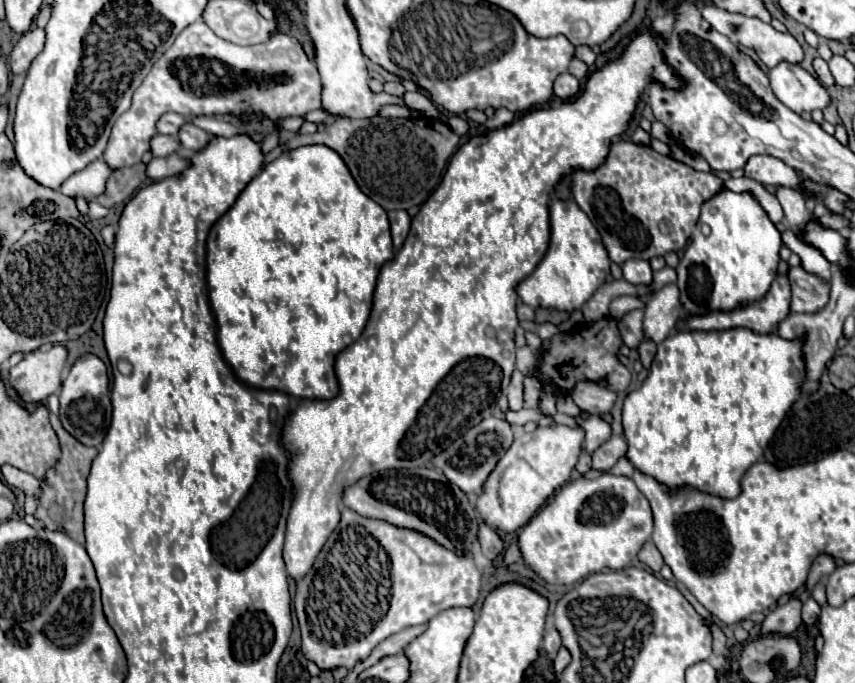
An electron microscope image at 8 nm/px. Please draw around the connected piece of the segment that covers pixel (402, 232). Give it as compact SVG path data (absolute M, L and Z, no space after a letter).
M388 211L388 217L390 217L390 229L392 229L392 243L394 243L394 249L398 251L400 245L404 243L408 231L410 231L410 215L406 211Z

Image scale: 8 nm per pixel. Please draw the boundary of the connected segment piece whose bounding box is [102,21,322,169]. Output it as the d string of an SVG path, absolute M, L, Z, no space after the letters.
M196 21L196 23L188 25L176 37L172 47L154 63L154 67L148 73L148 77L144 79L144 83L136 89L132 107L126 113L122 113L112 127L112 135L110 135L110 141L108 141L108 147L102 155L102 159L112 169L140 163L142 155L148 151L150 139L156 135L158 117L168 111L182 113L182 117L186 117L186 119L192 119L196 115L212 115L212 113L240 115L240 113L256 113L256 111L270 119L280 119L280 117L306 115L314 109L320 111L320 107L322 107L320 91L322 91L322 83L320 83L318 69L316 69L314 61L310 61L306 57L302 45L294 37L280 33L266 43L240 47L240 45L232 45L232 43L216 37L212 33L212 29L208 29L208 25L204 25L204 21Z

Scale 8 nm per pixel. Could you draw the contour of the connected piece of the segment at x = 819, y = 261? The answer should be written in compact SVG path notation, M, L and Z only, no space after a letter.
M787 230L781 234L782 243L783 238L786 239L788 247L802 259L802 267L810 273L814 273L816 277L820 277L822 281L828 281L830 279L830 269L832 269L832 263L812 245L806 245L804 241L798 241L796 234L790 230Z

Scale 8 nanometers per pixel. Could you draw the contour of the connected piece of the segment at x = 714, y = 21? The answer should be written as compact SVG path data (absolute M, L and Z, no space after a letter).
M704 3L702 5L702 17L722 35L726 35L732 43L736 45L744 45L750 47L758 53L758 57L772 69L774 65L778 65L780 61L792 61L792 63L800 63L802 61L802 47L798 45L798 41L790 35L790 33L780 33L776 31L772 25L756 19L756 17L744 17L740 13L730 13L726 9L720 9L712 3Z

